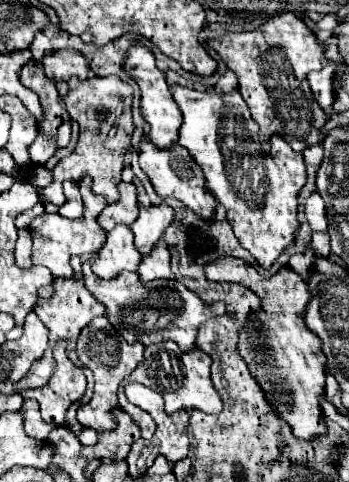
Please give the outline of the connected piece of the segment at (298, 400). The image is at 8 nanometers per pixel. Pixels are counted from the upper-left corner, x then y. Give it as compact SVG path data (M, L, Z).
M223 257L205 265L205 273L213 283L243 285L261 299L261 309L257 311L259 319L253 327L243 327L243 335L239 335L237 341L237 353L247 363L253 379L265 391L265 401L269 401L275 413L281 415L297 439L311 441L325 435L327 425L321 417L319 403L319 397L325 393L325 355L319 337L315 337L303 321L303 311L311 301L305 281L289 267L283 267L267 279L257 269L235 257Z

